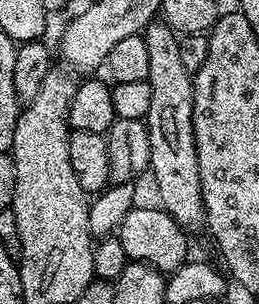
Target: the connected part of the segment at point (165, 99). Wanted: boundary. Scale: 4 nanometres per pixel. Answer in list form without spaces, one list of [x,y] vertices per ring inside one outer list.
[[[155,19],[146,26],[144,36],[148,43],[148,75],[152,91],[152,103],[144,118],[146,136],[150,139],[148,156],[150,169],[154,172],[154,185],[158,188],[161,208],[177,225],[187,231],[193,231],[206,220],[206,209],[202,205],[200,187],[200,167],[196,159],[196,139],[192,127],[194,110],[194,79],[191,73],[184,71],[180,59],[179,34],[166,26],[166,22]]]

